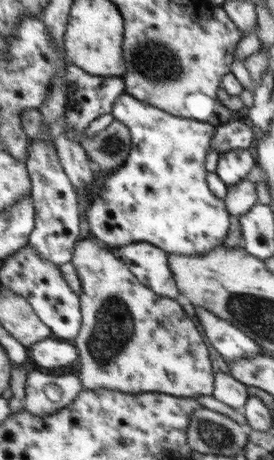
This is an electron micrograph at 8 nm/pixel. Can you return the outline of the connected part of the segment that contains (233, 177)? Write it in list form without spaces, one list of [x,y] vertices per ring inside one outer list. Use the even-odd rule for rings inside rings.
[[[228,150],[219,153],[216,169],[213,171],[227,185],[234,185],[254,167],[256,163],[252,150]]]

